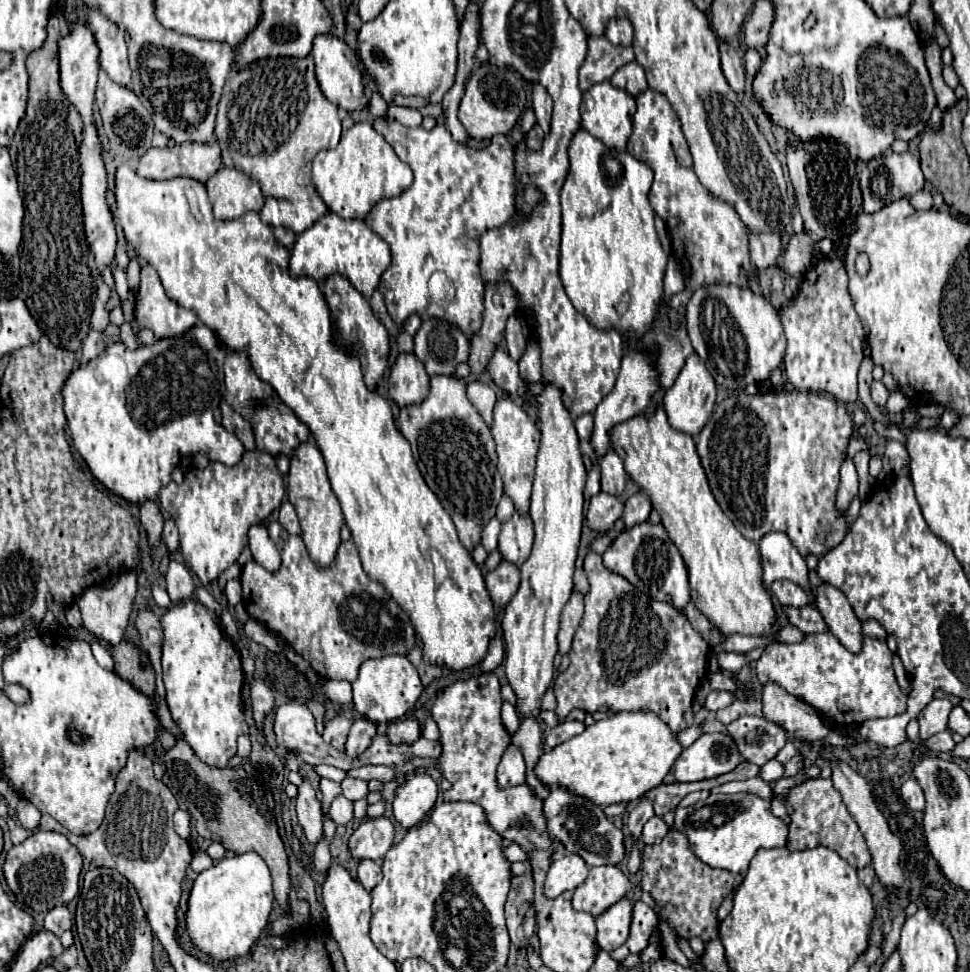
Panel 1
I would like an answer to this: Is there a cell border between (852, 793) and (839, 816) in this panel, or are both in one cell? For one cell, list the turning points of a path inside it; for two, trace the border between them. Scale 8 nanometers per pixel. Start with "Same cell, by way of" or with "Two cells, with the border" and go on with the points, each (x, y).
Two cells, with the border (831, 779), (836, 790), (842, 794), (848, 812), (850, 812), (864, 835), (872, 855), (871, 865)

